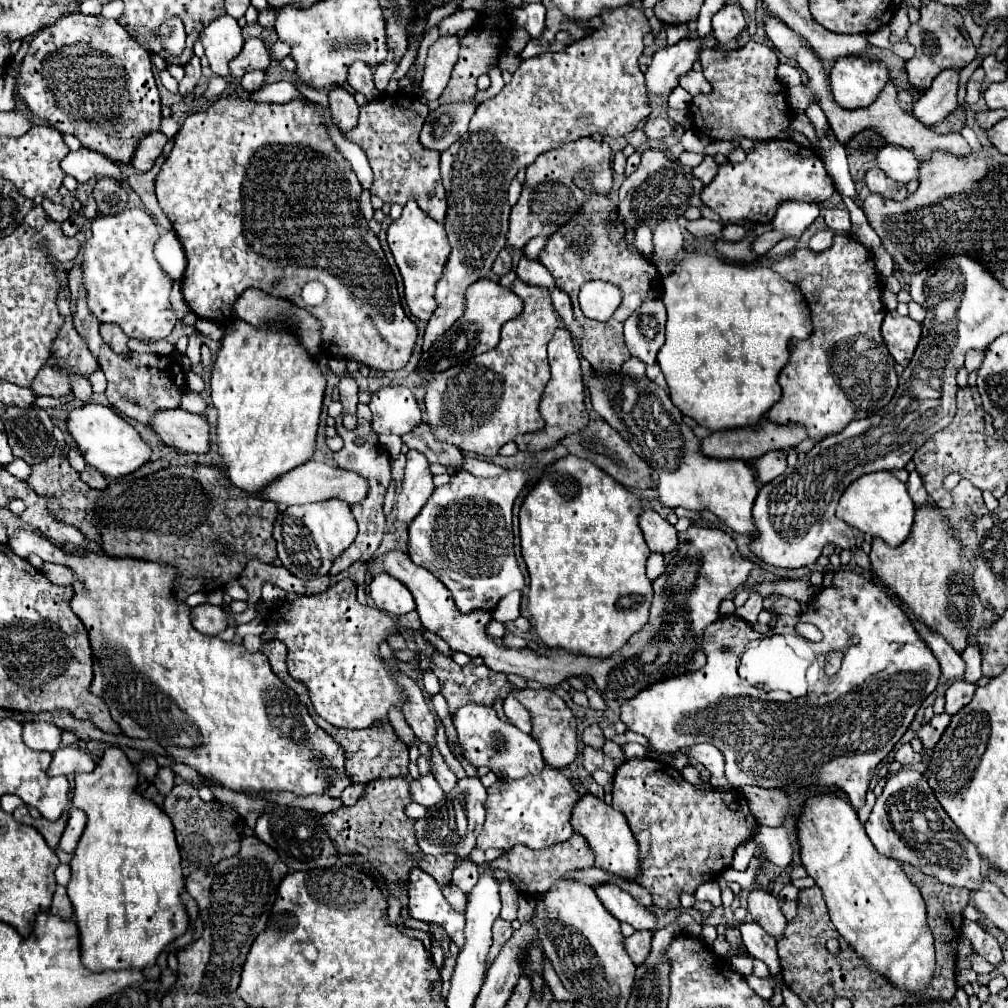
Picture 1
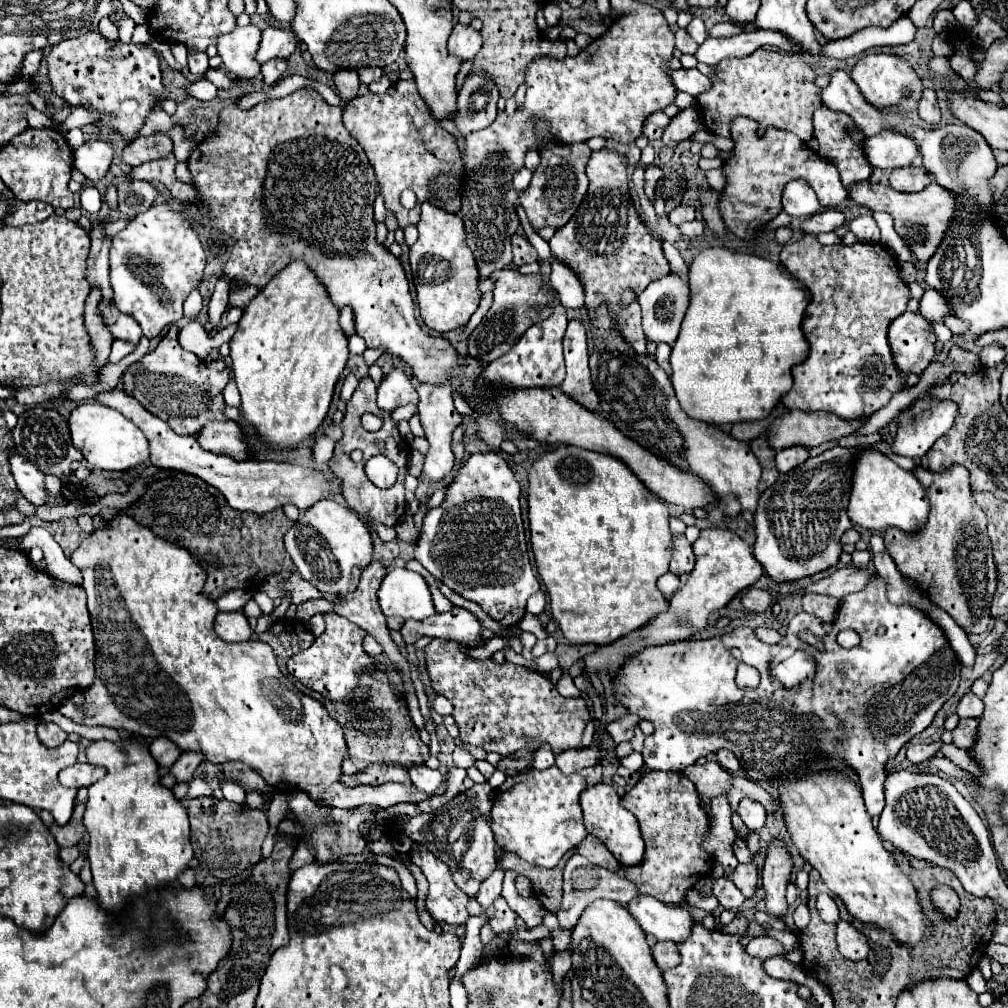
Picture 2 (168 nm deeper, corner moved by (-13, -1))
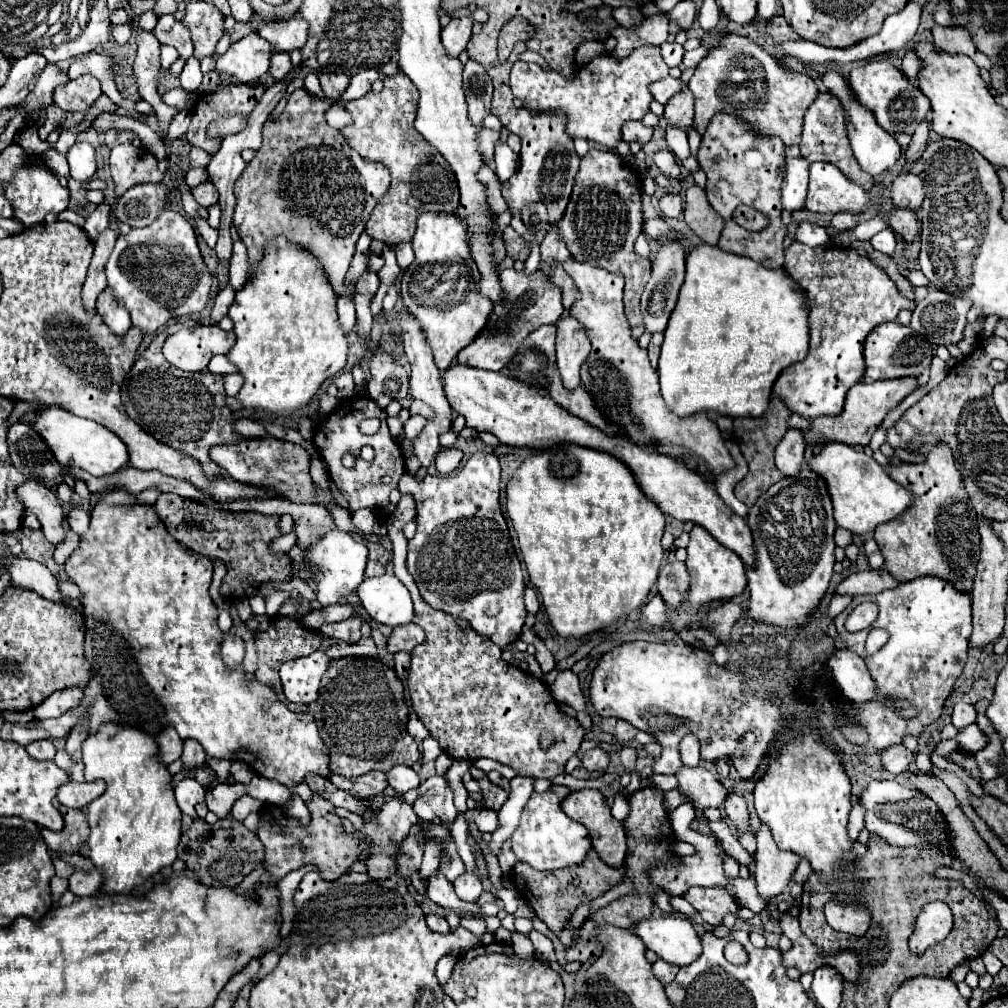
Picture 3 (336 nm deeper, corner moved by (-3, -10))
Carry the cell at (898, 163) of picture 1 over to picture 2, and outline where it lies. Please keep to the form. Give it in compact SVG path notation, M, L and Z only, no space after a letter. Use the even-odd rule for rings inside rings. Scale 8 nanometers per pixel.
M884 129L878 135L868 137L864 141L864 153L872 167L880 169L910 167L916 155L916 145L908 135Z

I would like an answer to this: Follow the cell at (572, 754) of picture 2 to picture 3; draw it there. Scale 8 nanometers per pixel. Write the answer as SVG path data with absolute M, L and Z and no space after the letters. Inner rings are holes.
M592 748L588 750L584 756L582 756L582 766L588 770L588 772L604 772L606 766L608 766L608 754L600 748Z

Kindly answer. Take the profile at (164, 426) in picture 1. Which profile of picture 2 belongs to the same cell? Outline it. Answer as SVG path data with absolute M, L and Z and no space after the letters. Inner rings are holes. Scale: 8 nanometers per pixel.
M222 421L208 423L200 435L196 435L200 445L212 453L228 455L236 461L248 461L250 451L242 433L242 425L238 421Z

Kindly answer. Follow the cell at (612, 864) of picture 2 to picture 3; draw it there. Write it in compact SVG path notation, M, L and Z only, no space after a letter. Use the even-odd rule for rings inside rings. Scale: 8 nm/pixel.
M590 850L590 854L586 856L586 862L582 862L582 866L568 866L566 870L554 870L554 872L540 872L534 870L530 866L524 866L522 862L516 862L516 866L512 868L512 882L518 890L518 896L534 908L536 916L552 930L552 932L560 932L564 928L564 924L568 922L568 918L572 916L572 912L584 904L590 902L592 898L600 896L602 892L610 890L612 886L616 886L622 880L624 868L610 868L606 866L598 854L594 850Z

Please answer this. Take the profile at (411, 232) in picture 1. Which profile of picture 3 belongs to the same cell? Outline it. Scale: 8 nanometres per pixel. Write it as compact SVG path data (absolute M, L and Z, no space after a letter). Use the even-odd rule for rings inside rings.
M434 212L418 214L412 248L416 258L402 274L400 296L406 310L424 328L436 366L444 370L452 364L462 346L468 346L478 336L494 306L480 292L480 272L476 262L470 258L466 226L456 216Z

